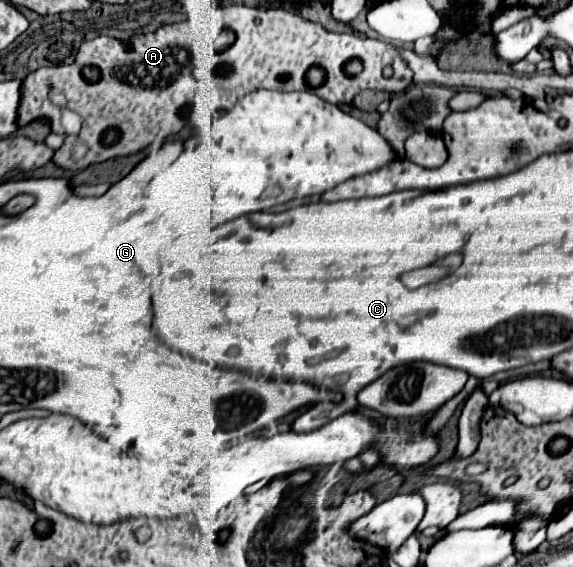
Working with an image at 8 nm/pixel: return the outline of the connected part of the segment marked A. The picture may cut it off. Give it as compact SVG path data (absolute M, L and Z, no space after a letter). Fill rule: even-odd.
M168 24L150 34L134 34L126 42L108 36L86 40L72 64L38 68L22 80L18 126L26 126L34 120L44 120L50 124L50 130L54 134L64 134L64 128L60 124L62 108L54 108L48 98L50 90L54 88L66 96L66 108L82 116L82 130L78 134L78 140L88 146L88 152L82 160L72 160L70 148L74 142L64 142L58 150L54 150L52 158L52 162L60 168L78 172L88 164L134 154L134 150L138 152L152 142L164 142L164 138L182 130L180 116L196 92L192 68L198 60L200 50L196 50L196 40L192 40L190 48L184 48L180 34L186 34L186 30L178 30L178 24ZM84 66L98 68L100 78L96 82L86 80L82 74ZM106 130L118 132L118 138L108 146L104 144Z

